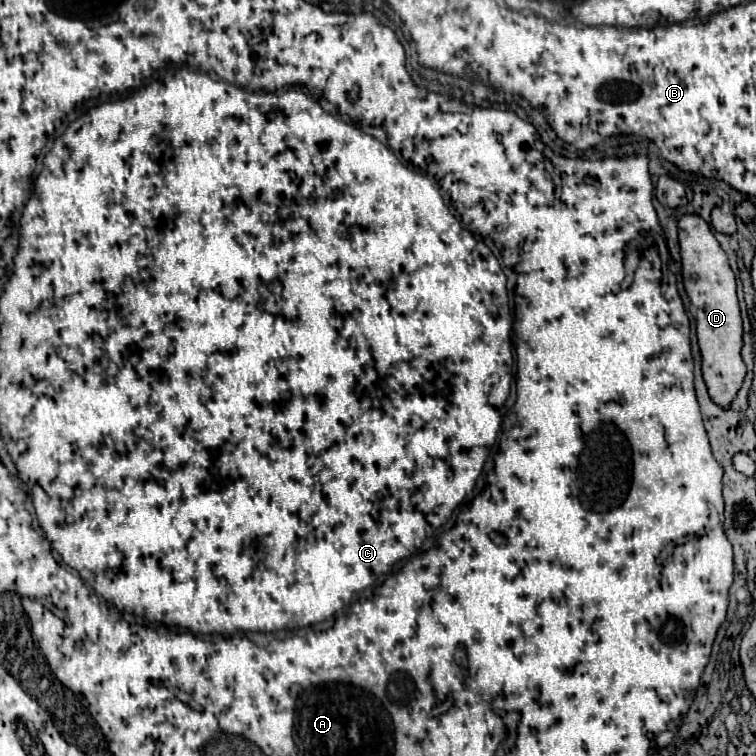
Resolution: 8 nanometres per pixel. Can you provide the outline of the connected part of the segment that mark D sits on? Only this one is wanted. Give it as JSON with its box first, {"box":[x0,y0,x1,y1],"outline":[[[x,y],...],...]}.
{"box":[678,215,746,409],"outline":[[[682,215],[682,219],[678,221],[678,239],[682,255],[682,283],[690,303],[696,307],[696,333],[702,353],[702,377],[708,387],[710,399],[716,401],[716,405],[720,405],[722,409],[728,409],[746,379],[746,365],[740,353],[744,341],[734,273],[728,265],[728,255],[700,215]]]}

